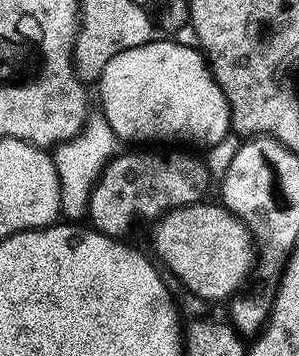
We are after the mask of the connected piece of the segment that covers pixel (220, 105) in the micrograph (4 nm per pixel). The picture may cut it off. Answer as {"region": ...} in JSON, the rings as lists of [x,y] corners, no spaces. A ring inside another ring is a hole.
{"region":[[[151,40],[140,47],[120,52],[103,71],[100,77],[101,113],[119,139],[126,141],[127,138],[130,142],[166,142],[169,138],[179,138],[182,142],[203,142],[203,147],[209,148],[231,133],[230,104],[226,92],[212,73],[207,59],[191,46]]]}

